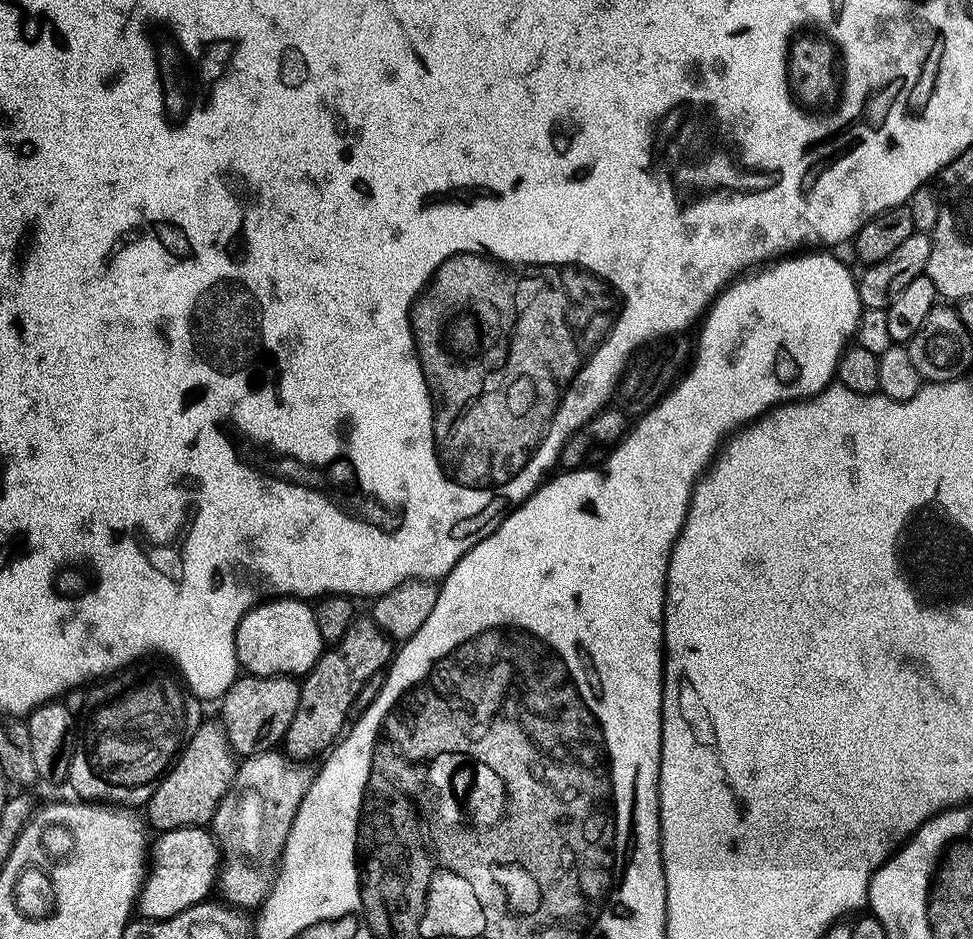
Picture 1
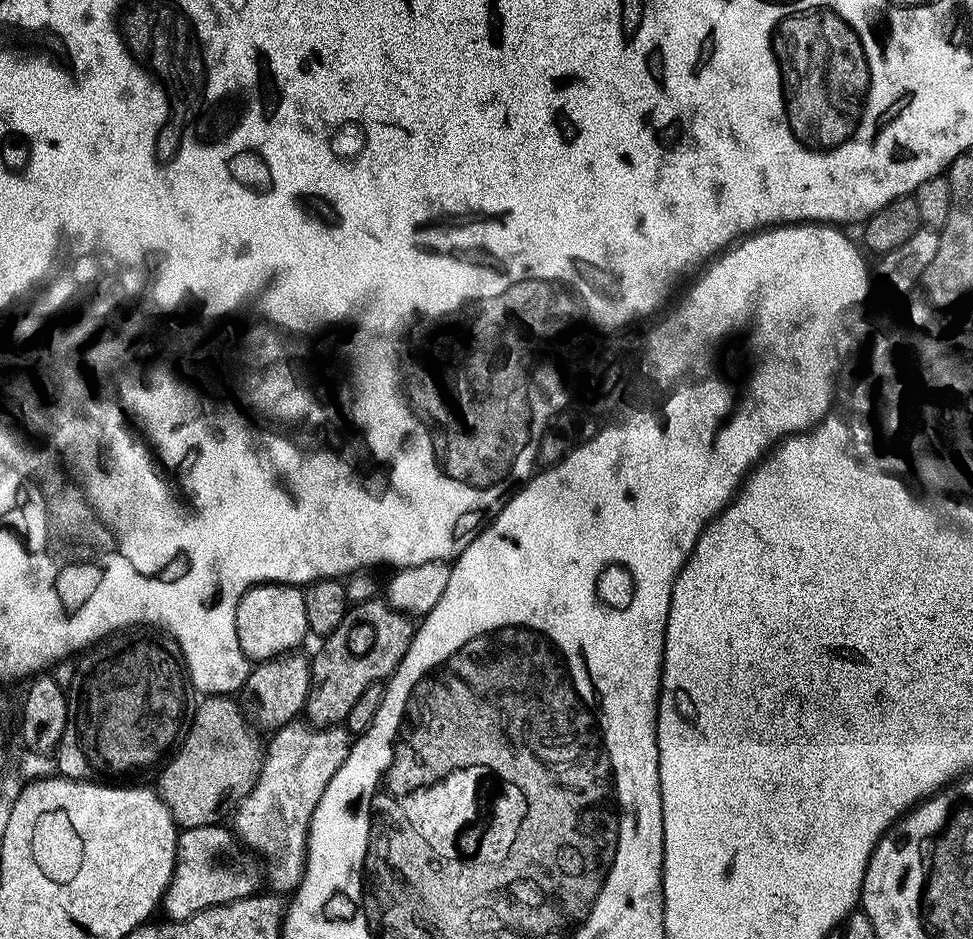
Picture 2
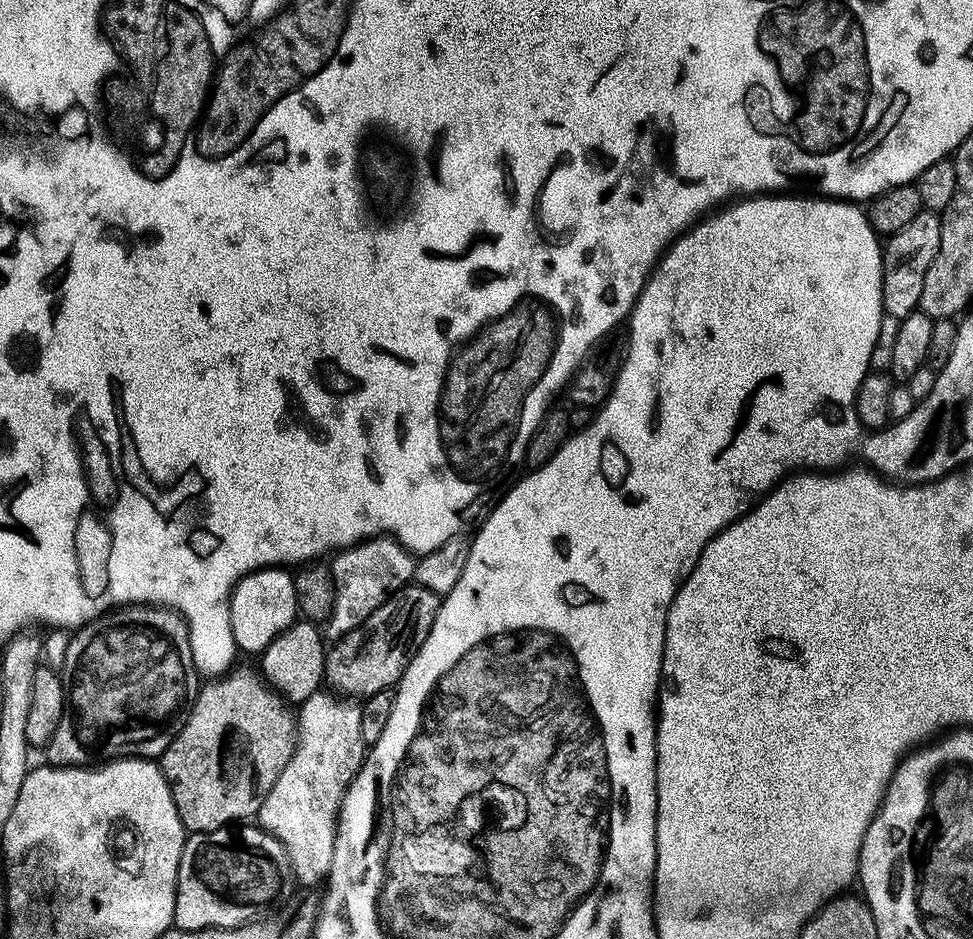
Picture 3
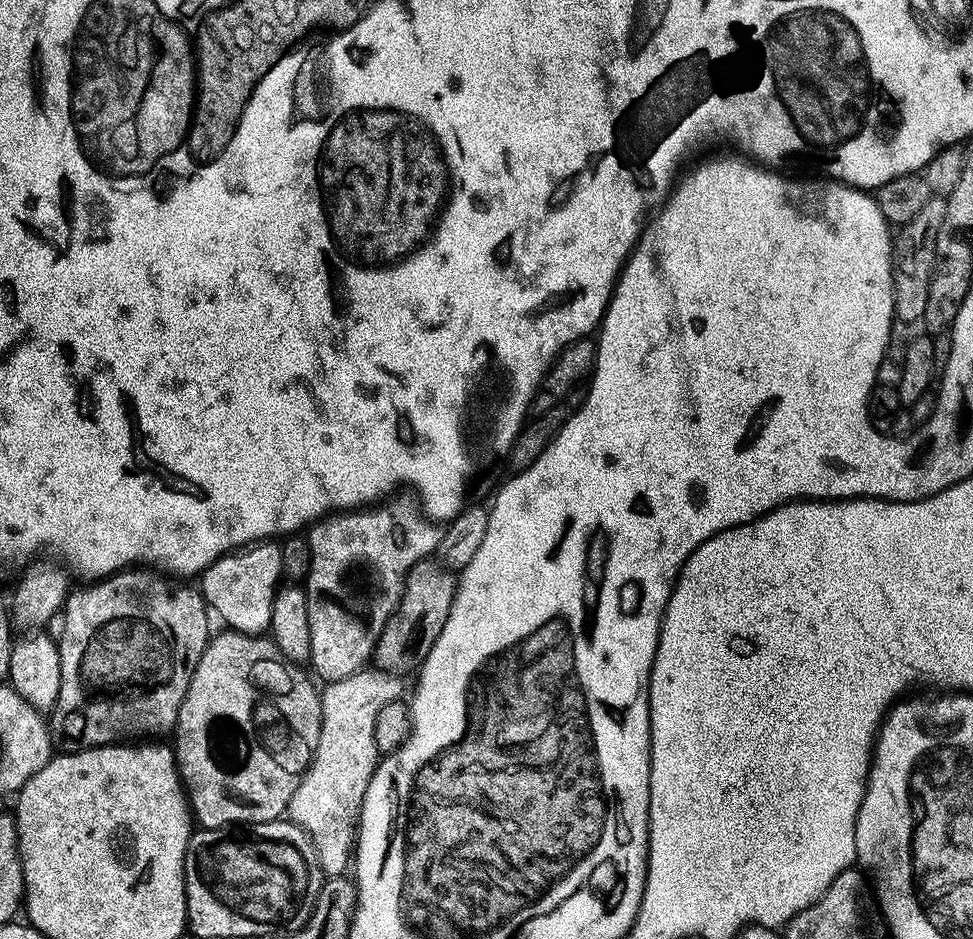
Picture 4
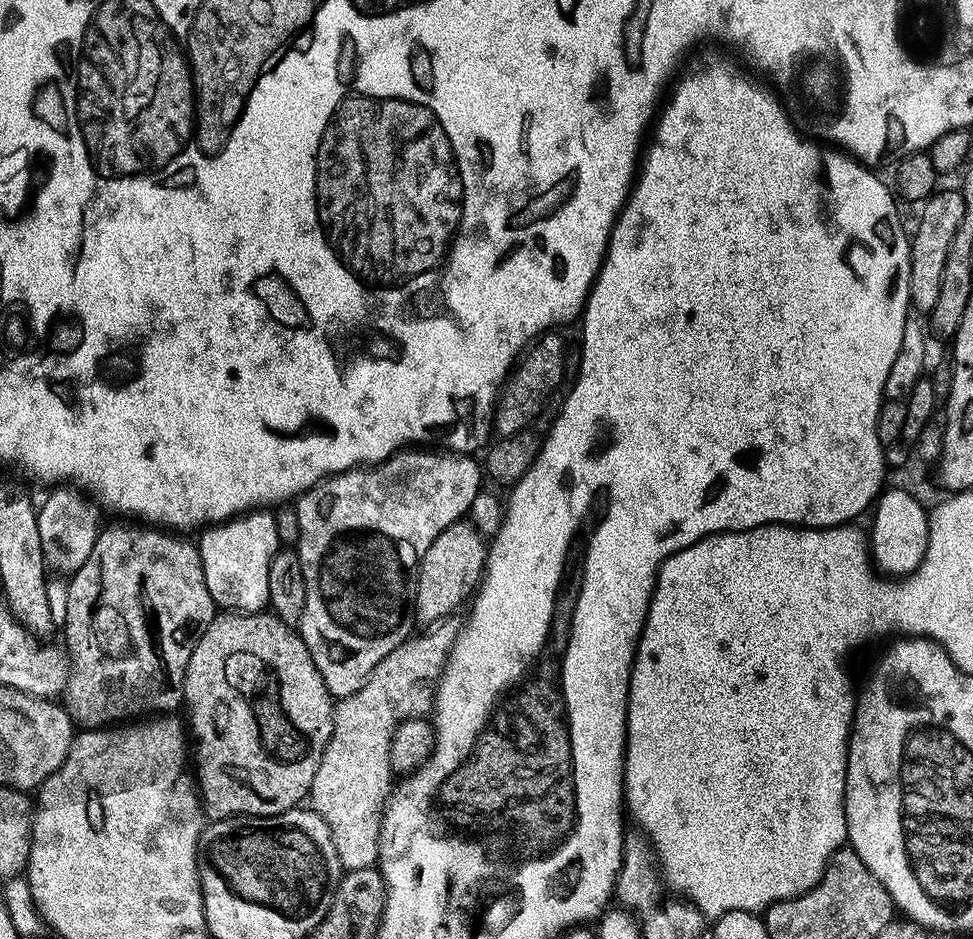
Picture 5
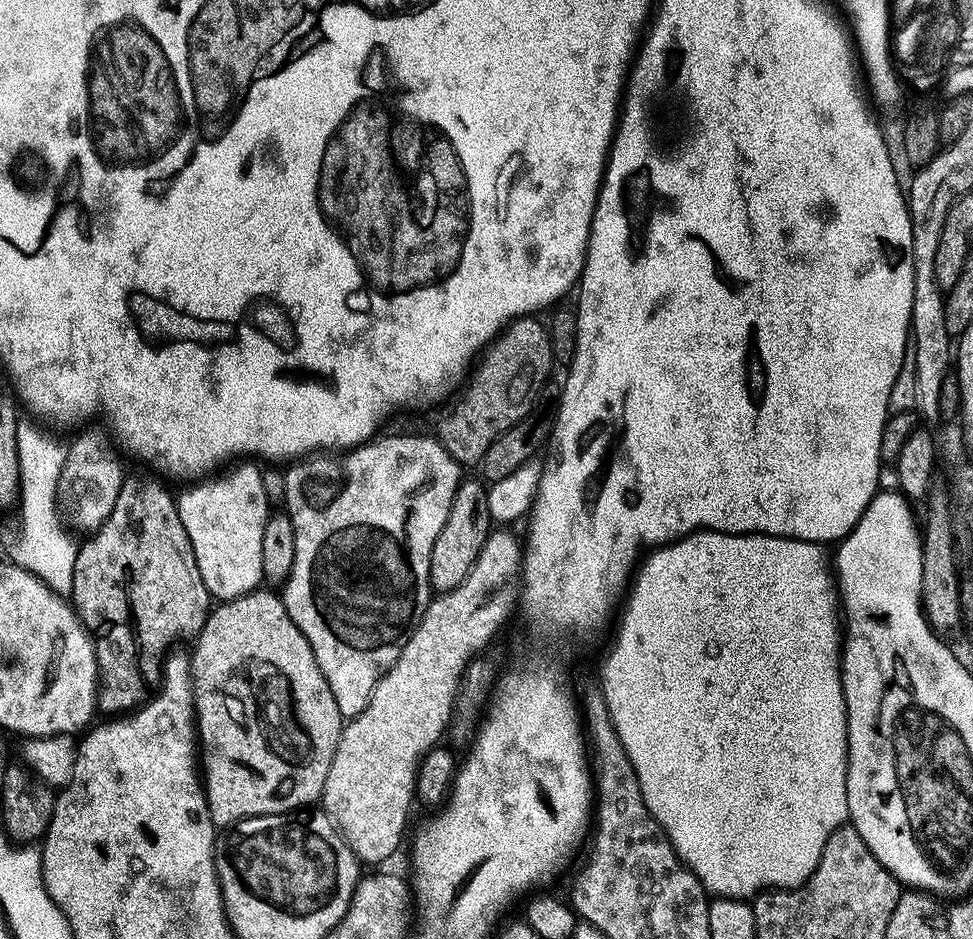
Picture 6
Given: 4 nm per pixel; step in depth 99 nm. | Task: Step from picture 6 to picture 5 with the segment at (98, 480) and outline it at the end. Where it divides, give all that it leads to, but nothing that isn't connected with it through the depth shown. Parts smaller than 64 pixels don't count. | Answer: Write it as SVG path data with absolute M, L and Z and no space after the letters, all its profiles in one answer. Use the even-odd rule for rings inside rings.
M56 486L39 505L36 513L38 522L38 538L42 538L42 554L44 563L53 573L71 574L76 572L90 558L90 550L94 550L94 542L102 531L100 524L101 509L83 491L72 486Z

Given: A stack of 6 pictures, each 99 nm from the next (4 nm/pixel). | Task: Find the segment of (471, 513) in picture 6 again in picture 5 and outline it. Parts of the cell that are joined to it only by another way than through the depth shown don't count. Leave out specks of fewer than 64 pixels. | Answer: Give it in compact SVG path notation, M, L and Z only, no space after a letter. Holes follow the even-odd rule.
M461 518L442 530L442 534L430 542L430 550L422 554L416 583L416 624L435 626L456 614L452 612L458 611L464 603L465 607L483 577L487 558L485 537L467 519Z

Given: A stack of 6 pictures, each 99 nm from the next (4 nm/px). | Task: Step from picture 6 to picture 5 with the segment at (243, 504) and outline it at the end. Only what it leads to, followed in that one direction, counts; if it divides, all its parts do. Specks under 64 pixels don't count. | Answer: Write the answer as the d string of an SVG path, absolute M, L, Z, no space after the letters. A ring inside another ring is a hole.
M253 510L243 516L205 527L199 533L198 547L202 558L202 570L206 574L206 590L217 606L234 612L263 612L268 608L270 594L270 562L282 547L280 528L268 510Z

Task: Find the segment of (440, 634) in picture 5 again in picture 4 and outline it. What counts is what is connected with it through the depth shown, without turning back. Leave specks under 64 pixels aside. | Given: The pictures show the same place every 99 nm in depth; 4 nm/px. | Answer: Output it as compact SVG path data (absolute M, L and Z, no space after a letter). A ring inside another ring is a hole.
M361 670L350 678L329 680L323 685L322 730L316 756L288 803L287 819L312 839L325 877L345 875L353 863L362 802L378 763L374 726L382 708L405 695L405 681L401 677L379 670L368 671Z

